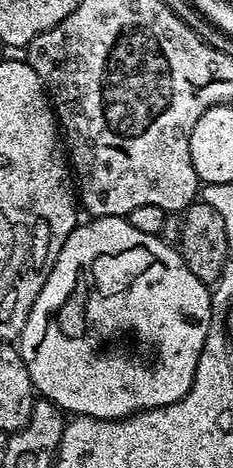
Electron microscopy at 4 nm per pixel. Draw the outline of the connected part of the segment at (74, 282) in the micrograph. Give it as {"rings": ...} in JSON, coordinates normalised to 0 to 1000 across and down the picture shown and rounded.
{"rings":[[[549,464],[399,466],[365,472],[318,487],[305,504],[288,504],[288,521],[270,521],[270,538],[253,538],[253,556],[236,556],[236,573],[219,573],[202,607],[185,607],[167,632],[150,632],[150,650],[133,650],[116,692],[82,724],[82,746],[116,778],[146,835],[189,857],[232,859],[245,874],[283,887],[356,893],[524,895],[558,885],[592,885],[601,876],[661,876],[687,868],[777,859],[837,812],[837,778],[854,774],[854,761],[871,752],[871,726],[888,726],[906,703],[897,686],[918,686],[923,679],[901,613],[824,585],[820,573],[803,573],[773,541],[730,519],[678,502],[597,496],[592,487],[567,485]]]}

